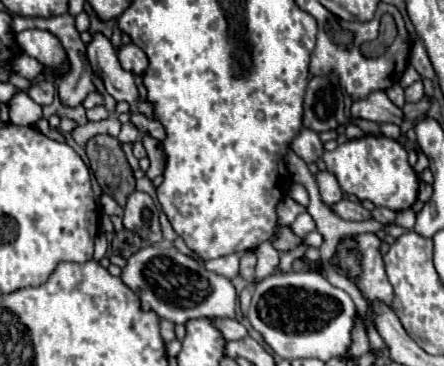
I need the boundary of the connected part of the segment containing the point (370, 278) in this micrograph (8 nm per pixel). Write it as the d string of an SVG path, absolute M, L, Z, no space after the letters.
M374 233L358 235L358 245L362 253L362 277L356 281L358 289L366 299L380 299L390 305L392 301L392 287L386 279L382 255L380 255L380 239Z

